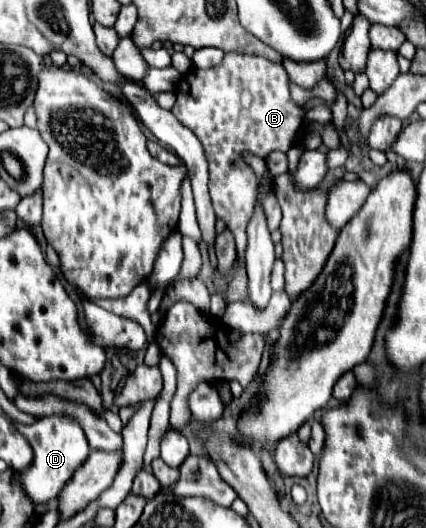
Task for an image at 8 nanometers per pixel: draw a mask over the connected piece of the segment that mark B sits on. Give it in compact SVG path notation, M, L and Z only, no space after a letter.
M225 54L219 66L213 66L209 70L193 68L177 82L177 102L171 112L201 140L205 148L213 210L217 218L221 218L233 232L241 260L235 278L229 282L225 300L227 304L241 300L247 292L247 276L243 264L247 242L245 226L253 214L257 198L257 176L241 160L241 152L251 150L261 158L273 150L287 152L291 148L291 138L297 136L297 132L301 132L301 126L305 124L303 110L297 102L291 100L289 78L281 64L275 64L261 56Z

